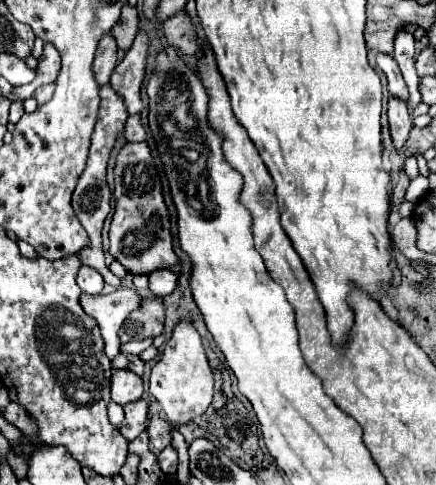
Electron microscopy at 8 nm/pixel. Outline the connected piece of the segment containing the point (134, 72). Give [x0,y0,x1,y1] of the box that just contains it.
[110,31,150,115]

